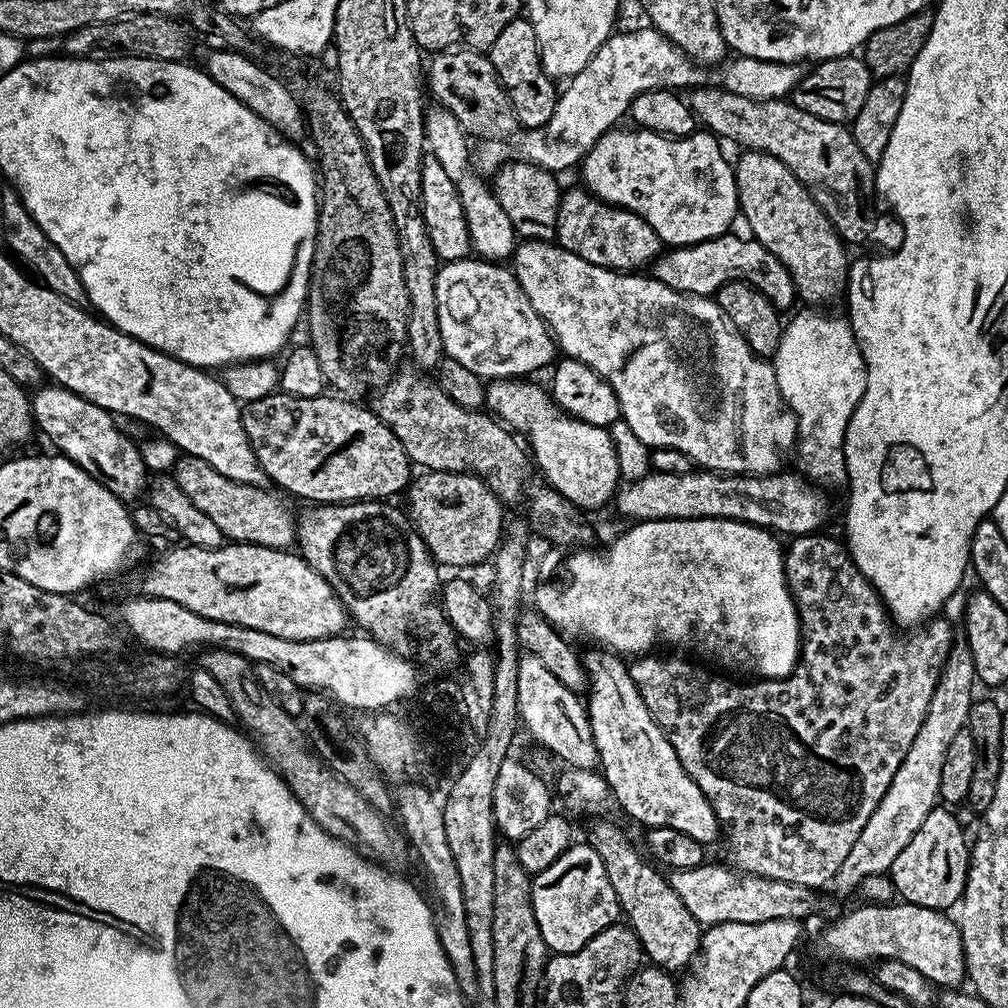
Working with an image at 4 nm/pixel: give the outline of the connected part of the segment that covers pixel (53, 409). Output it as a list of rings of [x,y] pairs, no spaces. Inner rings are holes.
[[[37,387],[31,393],[32,419],[35,427],[48,435],[49,442],[56,447],[55,451],[86,470],[86,474],[106,486],[119,500],[131,502],[140,491],[144,492],[150,472],[143,464],[137,441],[116,429],[117,417],[68,388],[46,387]]]

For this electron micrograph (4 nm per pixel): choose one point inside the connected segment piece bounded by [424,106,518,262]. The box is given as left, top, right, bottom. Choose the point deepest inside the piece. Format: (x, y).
(493, 239)

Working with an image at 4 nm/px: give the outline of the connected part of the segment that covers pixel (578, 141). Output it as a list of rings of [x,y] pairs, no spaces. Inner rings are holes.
[[[643,27],[633,32],[617,31],[608,37],[581,72],[567,81],[568,89],[557,95],[554,114],[550,114],[548,121],[540,128],[521,131],[511,141],[519,159],[553,174],[560,174],[563,168],[575,169],[598,138],[621,123],[620,115],[623,117],[627,113],[638,94],[651,88],[691,90],[709,83],[707,67],[685,56],[679,46],[656,28]]]

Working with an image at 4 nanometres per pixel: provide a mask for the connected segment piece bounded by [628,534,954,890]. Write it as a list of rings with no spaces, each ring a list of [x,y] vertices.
[[[824,534],[797,536],[787,545],[784,552],[784,581],[788,584],[788,593],[795,604],[796,617],[800,628],[800,649],[792,673],[778,680],[757,679],[756,684],[731,684],[720,676],[708,677],[700,668],[687,664],[674,657],[644,654],[628,664],[628,673],[638,688],[646,710],[654,718],[656,725],[664,732],[665,738],[674,746],[686,774],[702,790],[710,802],[717,821],[722,825],[722,836],[728,839],[728,852],[732,855],[731,863],[739,871],[750,876],[761,876],[767,880],[801,884],[807,888],[823,889],[828,879],[845,861],[851,846],[857,841],[867,819],[875,812],[880,799],[886,794],[895,771],[907,753],[911,742],[923,723],[924,715],[930,706],[931,696],[935,690],[940,669],[946,662],[954,639],[953,627],[944,618],[932,618],[923,626],[913,627],[905,636],[895,632],[888,609],[885,608],[872,583],[856,568],[848,554],[847,547],[839,539]]]

